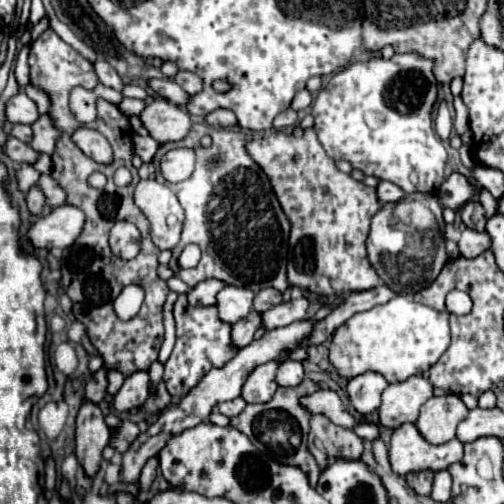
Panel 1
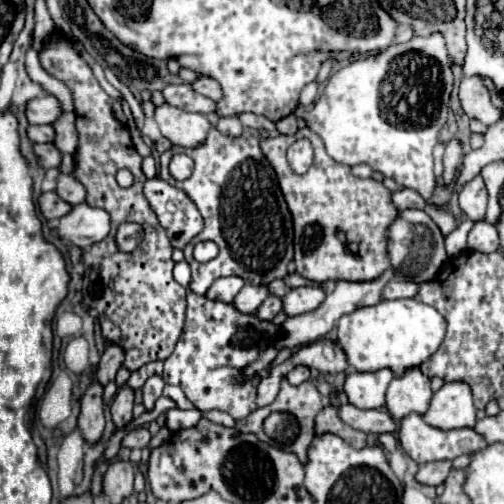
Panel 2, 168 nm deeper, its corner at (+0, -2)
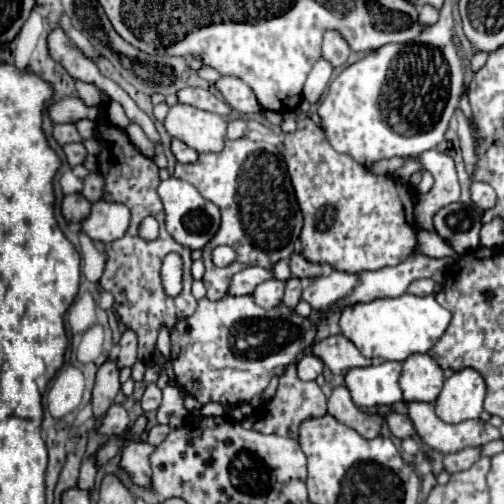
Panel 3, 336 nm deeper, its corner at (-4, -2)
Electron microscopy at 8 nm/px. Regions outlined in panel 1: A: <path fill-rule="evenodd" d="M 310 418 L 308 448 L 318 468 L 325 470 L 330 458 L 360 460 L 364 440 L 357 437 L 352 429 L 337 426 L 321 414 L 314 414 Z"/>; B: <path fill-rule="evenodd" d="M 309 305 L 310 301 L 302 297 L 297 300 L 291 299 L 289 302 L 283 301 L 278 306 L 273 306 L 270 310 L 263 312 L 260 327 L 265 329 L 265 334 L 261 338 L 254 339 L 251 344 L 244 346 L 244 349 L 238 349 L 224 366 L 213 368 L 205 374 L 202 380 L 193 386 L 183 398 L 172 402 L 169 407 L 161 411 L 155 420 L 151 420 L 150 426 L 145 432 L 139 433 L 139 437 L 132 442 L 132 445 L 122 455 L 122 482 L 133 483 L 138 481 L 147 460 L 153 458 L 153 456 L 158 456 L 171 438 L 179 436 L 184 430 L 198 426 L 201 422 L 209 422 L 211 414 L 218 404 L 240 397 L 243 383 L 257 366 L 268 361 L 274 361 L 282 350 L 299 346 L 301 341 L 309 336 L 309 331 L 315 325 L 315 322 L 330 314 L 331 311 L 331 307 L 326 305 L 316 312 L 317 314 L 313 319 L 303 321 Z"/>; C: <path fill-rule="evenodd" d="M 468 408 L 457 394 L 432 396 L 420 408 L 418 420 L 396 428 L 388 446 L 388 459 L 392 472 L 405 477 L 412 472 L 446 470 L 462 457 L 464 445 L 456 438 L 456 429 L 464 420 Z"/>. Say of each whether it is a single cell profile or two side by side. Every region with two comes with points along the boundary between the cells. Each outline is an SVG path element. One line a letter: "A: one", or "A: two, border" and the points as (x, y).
A: one
B: two, border (302, 321), (293, 321), (288, 325), (265, 331)
C: two, border (415, 423), (414, 426), (419, 433), (433, 444), (443, 443), (453, 437), (455, 438)

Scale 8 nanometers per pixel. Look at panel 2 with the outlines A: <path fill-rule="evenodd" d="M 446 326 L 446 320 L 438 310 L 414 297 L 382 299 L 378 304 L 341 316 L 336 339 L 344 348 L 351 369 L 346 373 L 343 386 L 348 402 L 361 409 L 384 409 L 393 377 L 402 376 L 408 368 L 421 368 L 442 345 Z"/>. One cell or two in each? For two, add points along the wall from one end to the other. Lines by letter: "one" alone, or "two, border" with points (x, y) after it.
A: two, border (351, 370), (373, 371), (381, 367), (388, 367), (395, 375)

